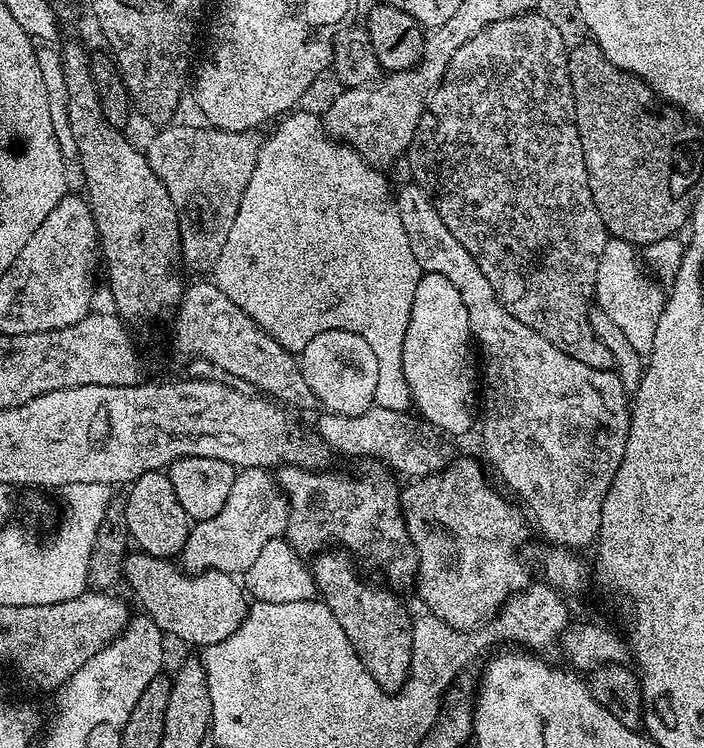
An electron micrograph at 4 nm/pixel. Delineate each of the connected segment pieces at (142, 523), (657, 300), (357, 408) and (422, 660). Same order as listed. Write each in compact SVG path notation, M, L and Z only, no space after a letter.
M163 471L147 472L133 480L127 492L128 498L123 503L131 543L148 555L179 557L188 541L190 521L186 510L182 510L182 502L178 502L170 478Z
M615 238L606 240L605 249L602 250L602 256L598 262L598 278L596 279L594 300L598 308L608 314L616 326L622 328L627 341L630 342L631 346L634 346L634 350L638 350L641 354L651 353L654 346L654 334L658 330L658 318L662 314L666 299L665 289L663 287L660 289L655 283L659 284L646 271L645 265L633 245L626 240L617 240Z
M345 328L314 334L314 338L310 338L310 342L306 342L304 349L298 353L298 363L310 390L327 411L360 416L375 405L378 358L374 358L374 350L370 350L366 338Z
M534 582L521 592L513 592L488 622L468 631L460 631L429 612L417 615L412 624L411 670L400 690L408 700L404 700L404 704L392 704L392 708L396 708L396 712L408 712L408 708L412 708L412 712L416 712L416 716L412 716L412 724L416 724L416 720L424 720L424 724L433 728L442 713L440 698L444 692L458 674L487 648L514 641L542 656L557 652L561 636L572 618L566 603L567 599L555 588Z

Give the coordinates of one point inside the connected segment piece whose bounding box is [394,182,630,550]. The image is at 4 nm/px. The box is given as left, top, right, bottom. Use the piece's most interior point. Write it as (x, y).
(556, 428)

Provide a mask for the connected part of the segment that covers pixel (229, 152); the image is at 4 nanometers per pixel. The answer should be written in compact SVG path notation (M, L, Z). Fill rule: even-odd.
M175 124L157 131L161 132L149 142L146 155L154 174L158 174L166 190L170 190L170 198L180 216L180 255L183 263L188 263L196 272L207 273L215 264L218 254L222 254L222 246L226 246L226 237L230 234L230 226L234 226L234 214L238 214L246 182L250 182L250 174L254 174L262 140L252 130L235 132L211 126L195 128L192 124Z

